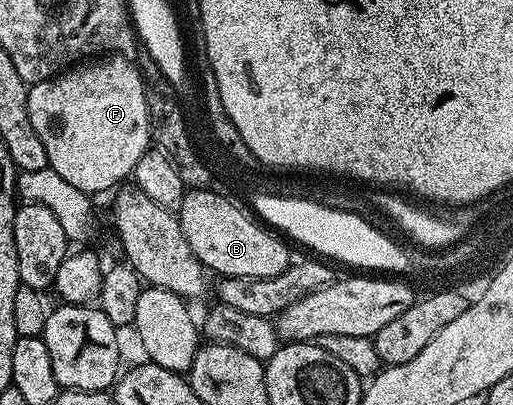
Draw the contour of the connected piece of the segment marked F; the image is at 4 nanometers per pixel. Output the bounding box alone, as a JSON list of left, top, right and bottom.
[27,54,153,196]

